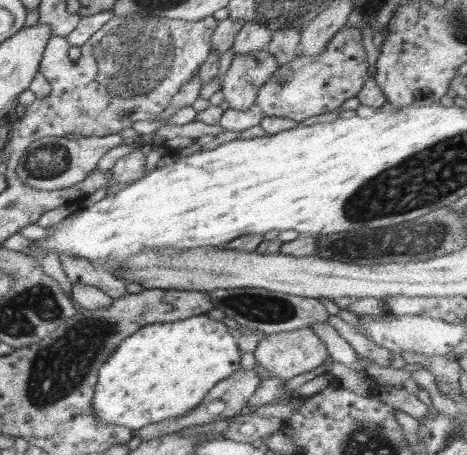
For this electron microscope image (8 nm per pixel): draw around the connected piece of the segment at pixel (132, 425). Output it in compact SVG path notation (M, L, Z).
M189 316L173 322L150 323L125 338L116 350L109 354L98 371L92 404L97 417L111 426L122 425L132 432L164 419L176 418L195 409L201 400L219 381L233 375L241 365L242 351L222 320L208 316Z

